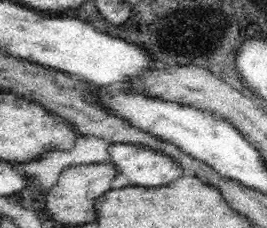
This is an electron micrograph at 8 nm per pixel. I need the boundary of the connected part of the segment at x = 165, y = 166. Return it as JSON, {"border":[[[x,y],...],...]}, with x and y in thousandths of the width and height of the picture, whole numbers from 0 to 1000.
{"border":[[[416,632],[404,680],[419,693],[434,759],[464,768],[483,811],[599,820],[637,811],[697,763],[637,684],[509,632]]]}

